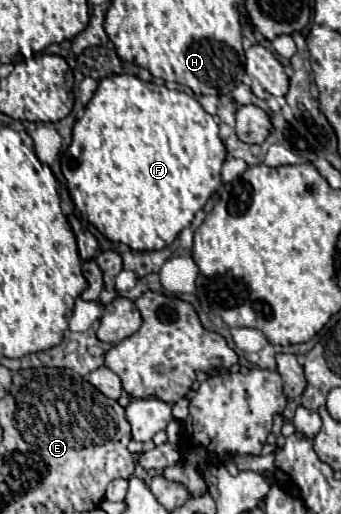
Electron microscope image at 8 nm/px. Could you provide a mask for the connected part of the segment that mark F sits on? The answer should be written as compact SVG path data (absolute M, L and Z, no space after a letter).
M115 74L115 76L107 76L99 82L93 98L85 106L83 116L75 120L73 140L61 156L61 172L67 180L67 188L69 188L69 194L71 194L71 200L75 204L75 208L105 238L109 238L111 242L123 242L133 250L161 250L161 248L169 246L177 238L177 234L193 222L195 214L207 204L207 200L219 188L219 184L221 184L221 164L223 164L225 156L227 156L227 150L225 150L225 146L219 138L219 126L217 126L215 118L211 114L207 114L203 110L203 106L193 96L189 96L187 92L181 92L181 90L169 90L167 86L155 86L153 82L143 82L137 76Z

